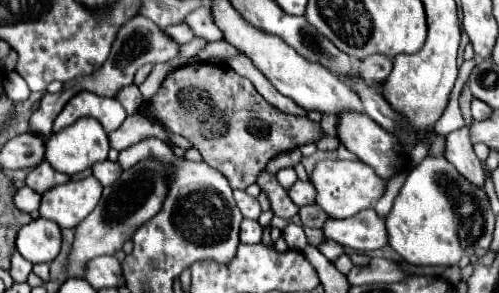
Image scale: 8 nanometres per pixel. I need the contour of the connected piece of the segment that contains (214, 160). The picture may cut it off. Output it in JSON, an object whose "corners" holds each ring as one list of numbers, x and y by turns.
{"corners":[[189,64,181,66,177,70,171,70,167,78,161,84,161,90,151,102,151,110,157,120,161,120,171,132,187,138,203,156,203,160,223,172,229,178,231,188,245,190,249,184,257,182,257,174,265,168,265,164,287,150,293,150,303,144,317,144,319,138,325,134,325,130,319,126,319,122,309,120,307,116,289,116,281,114,275,106,271,106,253,86,251,80,239,76,229,66,217,66,217,64]]}

